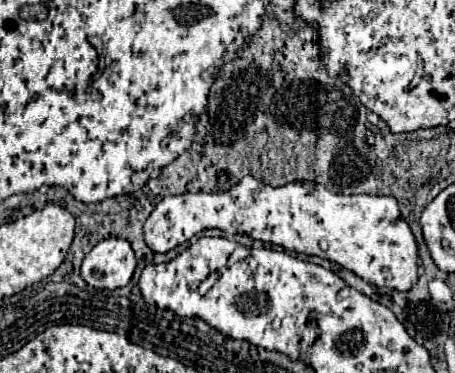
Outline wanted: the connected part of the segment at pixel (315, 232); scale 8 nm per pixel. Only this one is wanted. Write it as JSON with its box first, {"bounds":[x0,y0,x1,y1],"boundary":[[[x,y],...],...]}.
{"bounds":[144,176,418,292],"boundary":[[[244,176],[226,192],[164,196],[144,224],[144,240],[154,252],[168,252],[208,228],[246,234],[252,240],[272,242],[308,256],[328,256],[366,282],[400,292],[410,290],[418,280],[418,244],[408,222],[400,216],[398,202],[390,196],[344,196],[316,182],[290,182],[272,188]]]}

